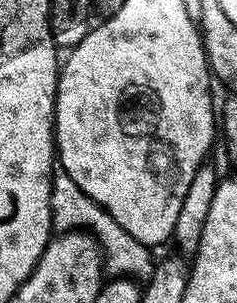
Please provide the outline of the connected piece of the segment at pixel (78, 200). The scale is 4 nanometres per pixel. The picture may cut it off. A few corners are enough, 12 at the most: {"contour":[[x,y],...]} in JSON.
{"contour":[[72,176],[50,183],[50,221],[84,230],[111,275],[150,277],[151,247],[130,236]]}

